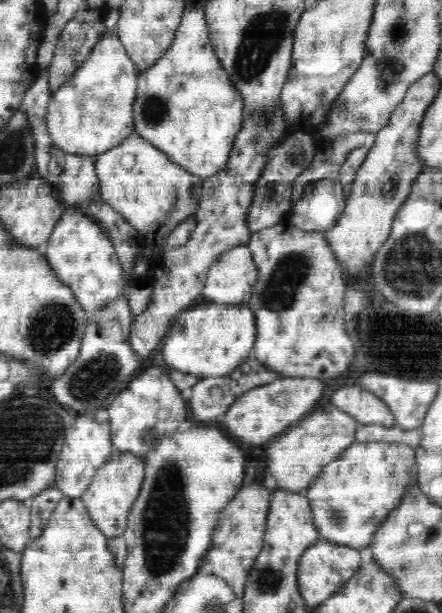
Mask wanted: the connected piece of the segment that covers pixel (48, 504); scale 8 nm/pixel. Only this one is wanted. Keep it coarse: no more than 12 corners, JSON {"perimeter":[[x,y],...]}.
{"perimeter":[[55,485],[26,501],[30,540],[43,534],[66,495]]}

